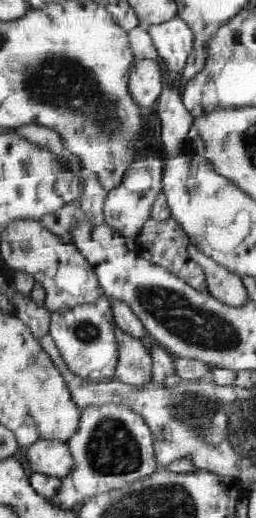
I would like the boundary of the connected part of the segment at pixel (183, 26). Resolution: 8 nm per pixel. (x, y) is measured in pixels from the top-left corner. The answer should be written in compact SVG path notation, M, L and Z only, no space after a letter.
M180 16L149 28L154 44L166 62L168 72L182 73L187 67L189 56L194 52L197 36L194 29Z

